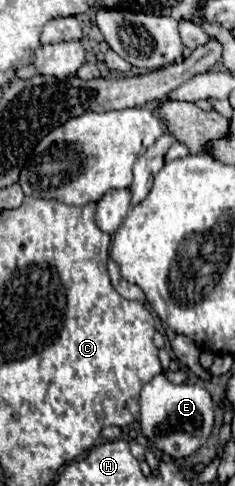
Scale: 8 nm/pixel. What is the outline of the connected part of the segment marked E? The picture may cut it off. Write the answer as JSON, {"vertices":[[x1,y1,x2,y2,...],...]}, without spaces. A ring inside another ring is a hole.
{"vertices":[[164,373,156,375,148,385,144,385,140,407,142,433,150,441,156,441,158,449,174,459,188,457,198,451,206,443,214,425,214,407,210,393,200,385,174,385,164,377]]}

